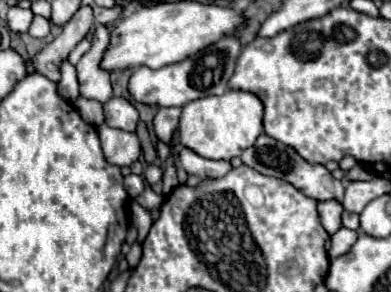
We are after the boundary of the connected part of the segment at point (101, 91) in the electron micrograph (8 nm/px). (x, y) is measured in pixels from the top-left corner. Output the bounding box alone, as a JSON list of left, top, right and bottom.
[76,25,112,103]

